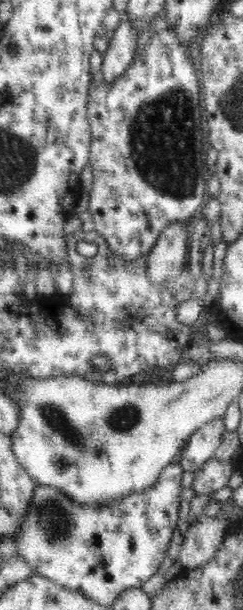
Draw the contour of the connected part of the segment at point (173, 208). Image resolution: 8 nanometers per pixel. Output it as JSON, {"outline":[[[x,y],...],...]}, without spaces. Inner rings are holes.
{"outline":[[[164,29],[155,33],[147,44],[140,50],[136,51],[135,56],[126,68],[126,71],[115,79],[112,83],[105,83],[103,77],[92,78],[88,88],[87,114],[91,127],[91,144],[90,160],[92,166],[93,183],[89,193],[88,213],[95,222],[95,231],[99,232],[106,239],[107,245],[111,248],[112,254],[116,255],[116,260],[137,260],[147,256],[153,250],[155,242],[158,242],[159,236],[167,226],[182,222],[186,226],[195,222],[201,213],[207,193],[205,191],[205,178],[203,178],[203,130],[201,129],[201,109],[199,105],[199,95],[201,92],[200,74],[193,67],[191,58],[185,47],[181,45],[179,37],[175,31]]]}

